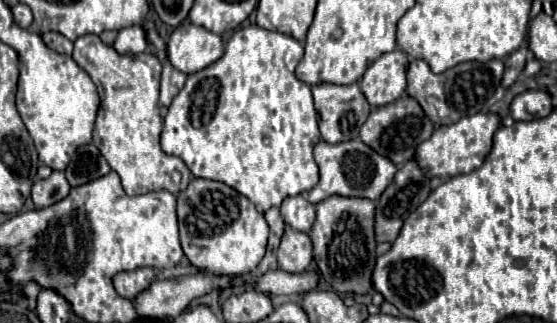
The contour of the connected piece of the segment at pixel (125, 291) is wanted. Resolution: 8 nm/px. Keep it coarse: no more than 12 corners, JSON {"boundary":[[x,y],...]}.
{"boundary":[[149,267],[119,273],[113,285],[121,297],[133,301],[149,289],[157,273]]}

